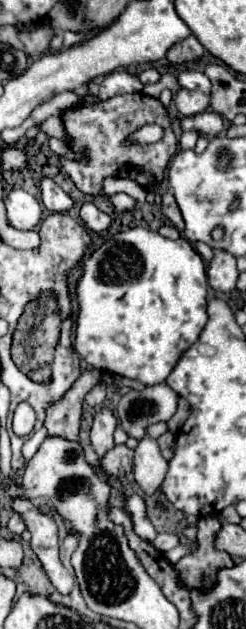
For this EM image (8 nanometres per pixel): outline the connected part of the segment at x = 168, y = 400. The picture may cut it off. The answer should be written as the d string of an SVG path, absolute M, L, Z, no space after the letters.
M167 384L147 386L137 392L121 396L117 412L121 420L121 428L131 438L143 438L149 424L167 422L177 410L177 394Z

